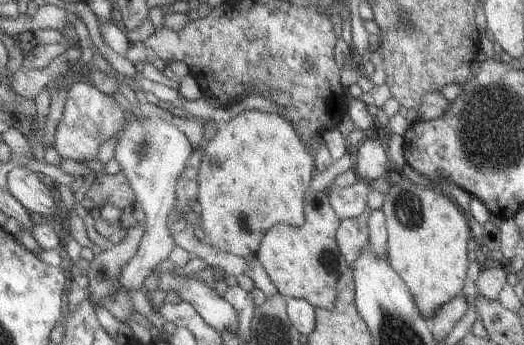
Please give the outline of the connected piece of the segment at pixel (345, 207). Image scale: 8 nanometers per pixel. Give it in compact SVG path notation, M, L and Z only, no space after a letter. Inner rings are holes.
M361 178L348 187L336 187L332 184L327 188L328 199L340 219L350 219L368 210L371 189L369 182Z

